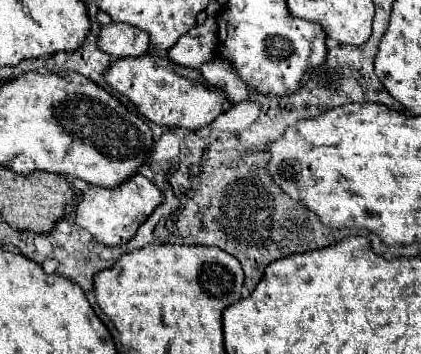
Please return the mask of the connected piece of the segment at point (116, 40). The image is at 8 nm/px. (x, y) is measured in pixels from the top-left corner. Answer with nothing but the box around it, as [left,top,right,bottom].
[99,23,151,59]

